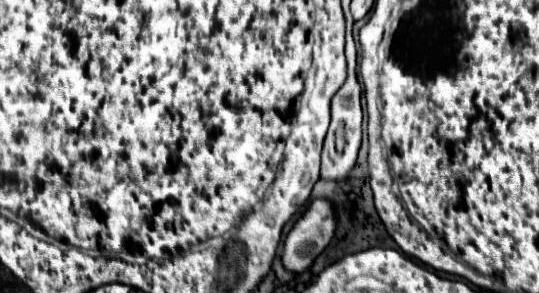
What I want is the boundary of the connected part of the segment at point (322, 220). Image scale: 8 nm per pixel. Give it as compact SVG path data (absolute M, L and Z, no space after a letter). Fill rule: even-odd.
M314 199L284 241L282 265L292 273L306 271L328 247L336 227L334 209L326 199Z

